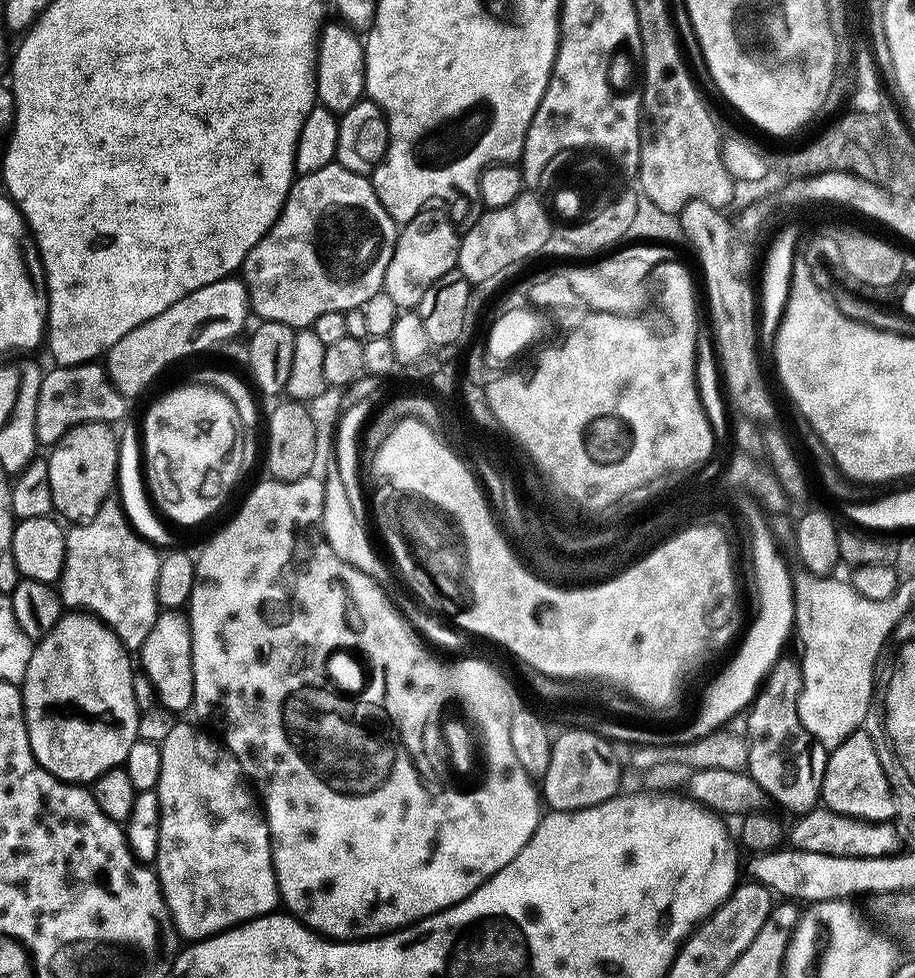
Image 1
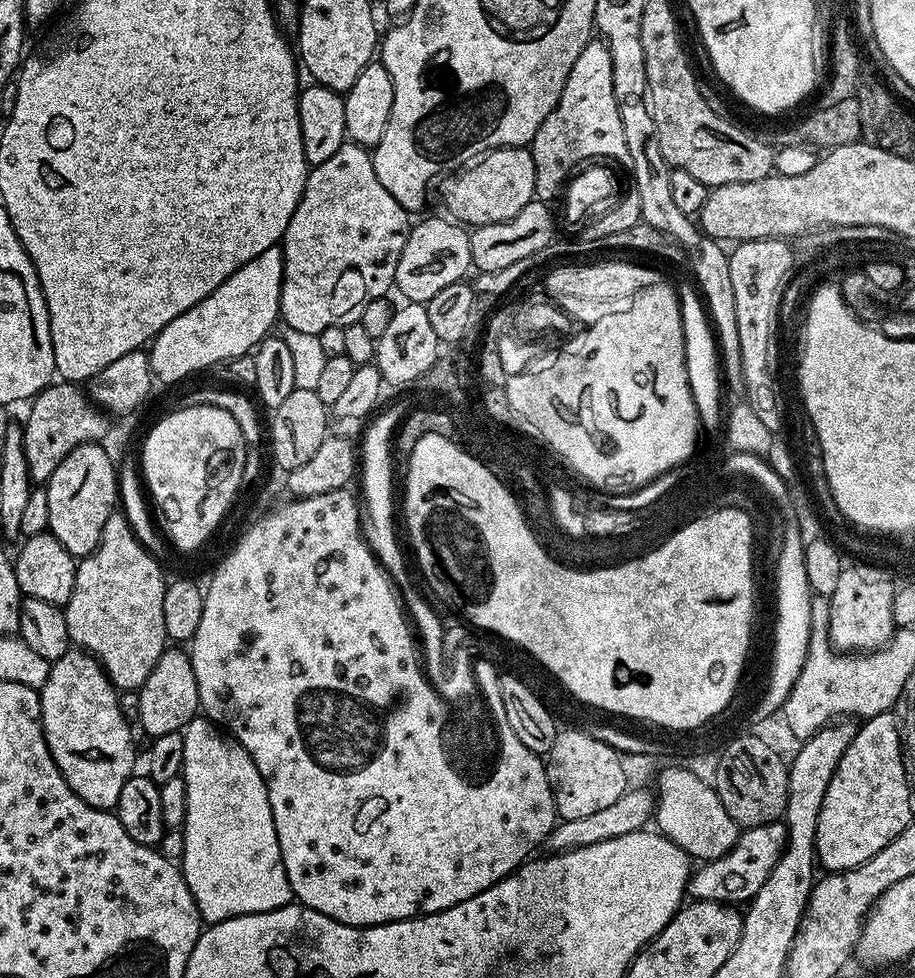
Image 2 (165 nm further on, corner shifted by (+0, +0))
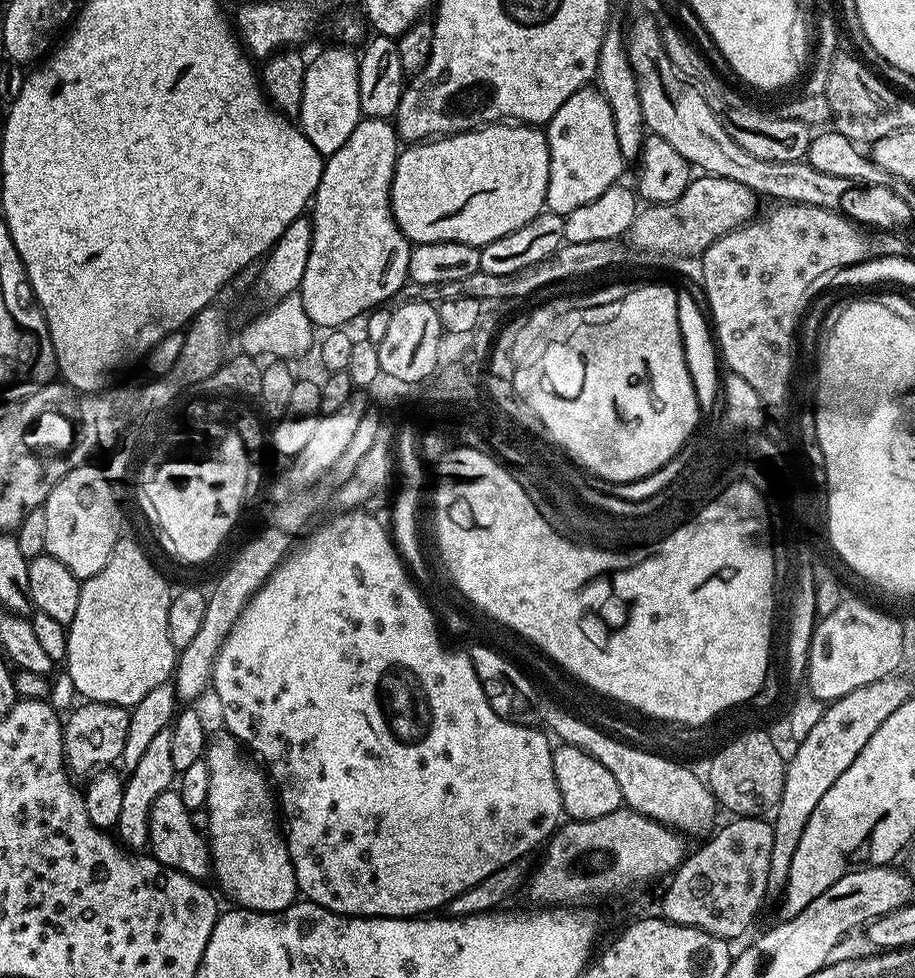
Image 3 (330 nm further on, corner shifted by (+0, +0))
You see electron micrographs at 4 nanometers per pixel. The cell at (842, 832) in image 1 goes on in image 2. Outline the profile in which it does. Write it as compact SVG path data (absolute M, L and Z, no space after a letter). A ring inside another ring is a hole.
M780 820L766 826L754 826L741 831L734 846L722 858L709 860L691 873L688 892L692 900L713 900L729 906L744 906L762 890L762 882L774 870L778 858L788 844L788 828Z

